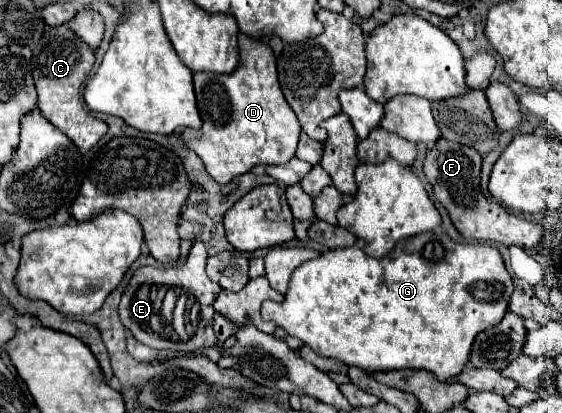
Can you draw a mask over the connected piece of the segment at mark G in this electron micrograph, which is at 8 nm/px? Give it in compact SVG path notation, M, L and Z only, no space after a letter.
M423 232L413 236L413 254L407 254L403 250L403 244L399 242L391 254L387 254L385 258L373 258L367 256L363 252L365 242L357 240L355 246L349 248L335 248L329 250L325 254L319 254L315 260L309 260L301 266L297 266L297 270L291 274L291 282L287 288L287 294L283 298L283 302L271 302L267 300L261 306L261 314L265 320L275 322L277 326L283 326L287 330L289 336L295 336L299 340L303 340L307 346L311 346L317 354L327 356L327 358L337 358L341 362L345 362L347 366L357 366L363 368L365 372L373 372L373 370L397 370L397 368L415 368L415 370L429 370L431 374L435 374L437 380L447 380L451 376L461 374L461 370L465 368L465 364L469 362L469 352L471 352L471 344L475 340L475 336L487 328L493 328L503 314L507 312L507 304L509 298L513 294L513 280L511 274L505 270L503 258L499 254L499 250L495 246L489 244L457 244L453 242L445 232Z

